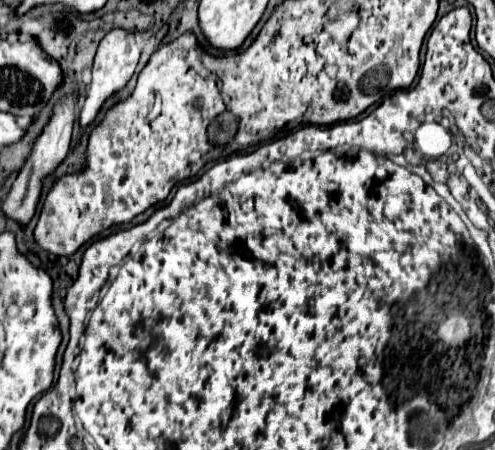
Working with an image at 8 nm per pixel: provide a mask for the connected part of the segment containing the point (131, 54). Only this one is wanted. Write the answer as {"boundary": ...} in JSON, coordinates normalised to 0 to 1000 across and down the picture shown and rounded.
{"boundary":[[[248,62],[220,67],[212,76],[212,84],[200,93],[192,138],[188,138],[188,178],[176,196],[172,231],[168,231],[168,244],[160,253],[160,271],[164,271],[168,289],[184,280],[184,271],[192,267],[192,258],[204,244],[204,236],[212,231],[212,222],[257,187],[257,178],[269,169],[269,160],[277,151],[277,138],[281,138],[281,102],[277,102],[273,76],[261,67],[248,67]]]}

